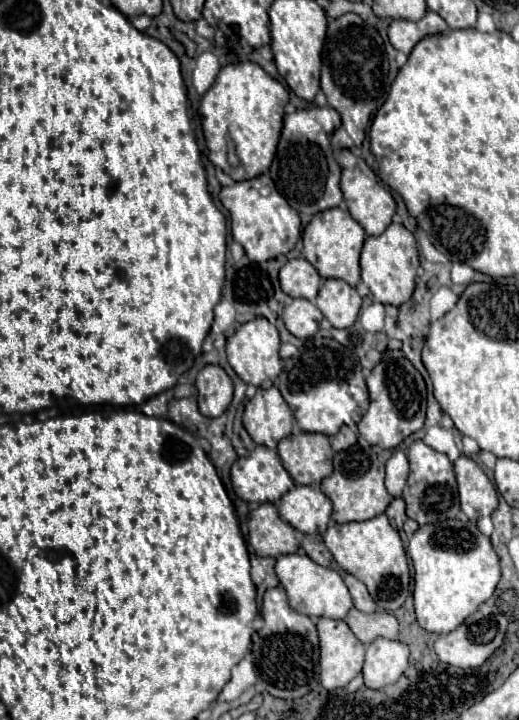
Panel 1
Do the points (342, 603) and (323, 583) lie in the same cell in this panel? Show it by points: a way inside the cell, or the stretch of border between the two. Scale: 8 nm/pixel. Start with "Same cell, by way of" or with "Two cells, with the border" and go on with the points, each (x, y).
Same cell, by way of (333, 593)

